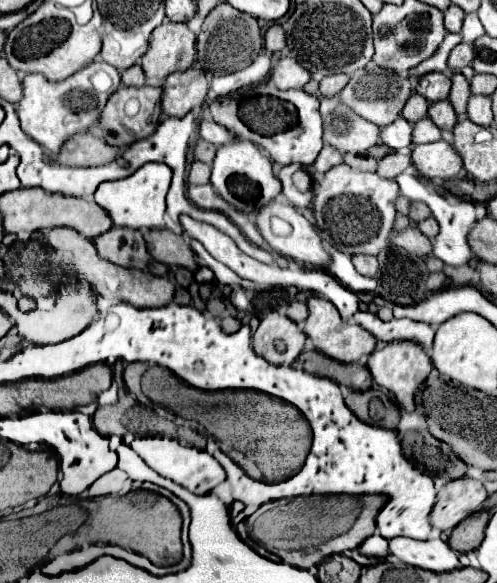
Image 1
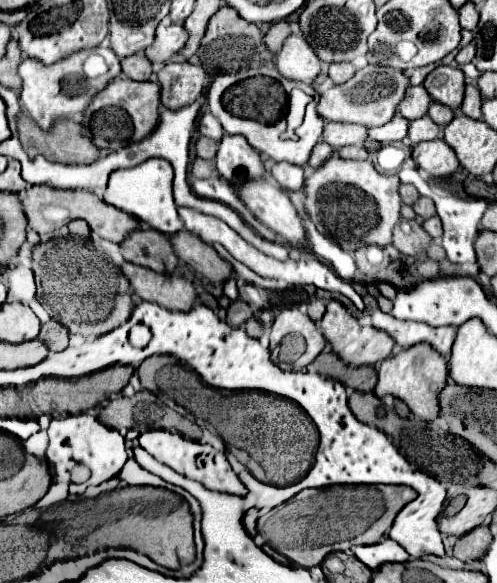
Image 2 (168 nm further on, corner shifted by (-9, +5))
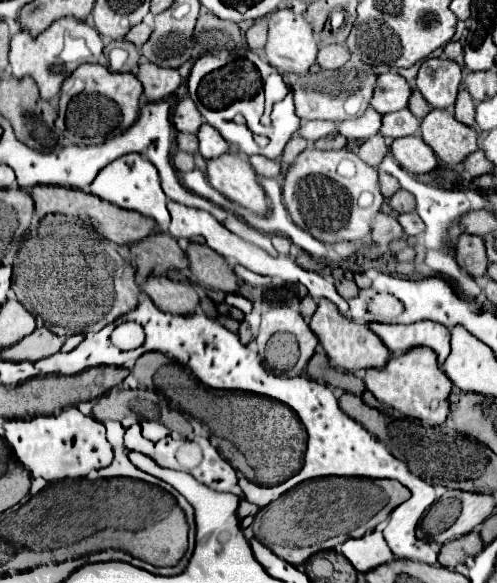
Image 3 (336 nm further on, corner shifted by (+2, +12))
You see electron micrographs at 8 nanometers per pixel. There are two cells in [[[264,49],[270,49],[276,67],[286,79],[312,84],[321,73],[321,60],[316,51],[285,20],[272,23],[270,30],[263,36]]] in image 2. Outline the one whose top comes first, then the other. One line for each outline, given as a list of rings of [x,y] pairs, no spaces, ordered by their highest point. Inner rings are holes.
[[[285,20],[272,23],[270,30],[263,36],[264,49],[268,47],[271,55],[278,54],[283,46],[284,40],[294,32],[293,26]]]
[[[298,30],[288,35],[281,50],[273,55],[273,59],[276,60],[279,73],[292,81],[312,84],[321,73],[320,58]]]

